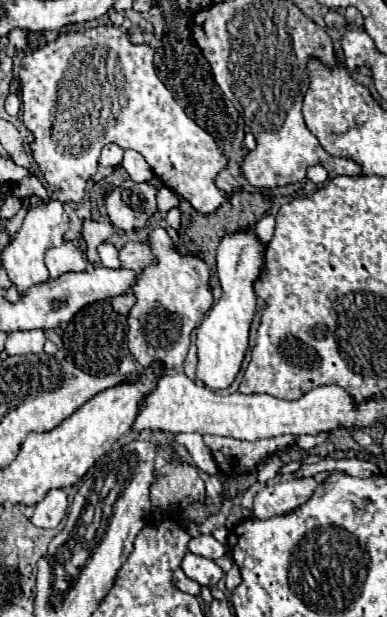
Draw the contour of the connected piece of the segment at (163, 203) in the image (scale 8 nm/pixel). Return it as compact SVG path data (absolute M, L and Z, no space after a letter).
M162 186L157 194L157 213L167 213L170 209L179 206L180 198L171 189Z

